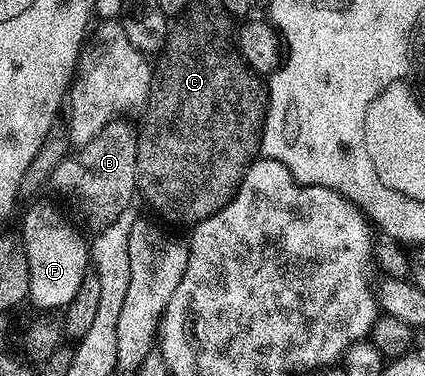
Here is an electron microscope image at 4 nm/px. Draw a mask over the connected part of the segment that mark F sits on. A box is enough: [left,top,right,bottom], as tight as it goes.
[21,203,91,310]

